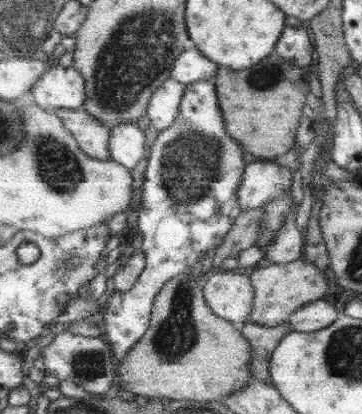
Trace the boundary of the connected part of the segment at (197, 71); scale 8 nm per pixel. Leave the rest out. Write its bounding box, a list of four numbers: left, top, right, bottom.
[171,48,220,86]

